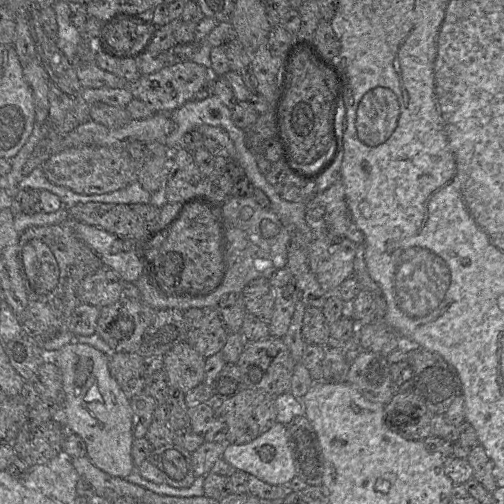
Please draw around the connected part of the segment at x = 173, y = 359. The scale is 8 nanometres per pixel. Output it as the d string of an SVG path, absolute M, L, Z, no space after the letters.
M186 341L180 342L163 356L163 370L171 388L187 393L204 380L205 360Z

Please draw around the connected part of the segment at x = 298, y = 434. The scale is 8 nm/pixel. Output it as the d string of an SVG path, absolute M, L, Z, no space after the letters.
M294 417L287 425L295 476L308 486L323 484L323 452L318 435L307 417Z

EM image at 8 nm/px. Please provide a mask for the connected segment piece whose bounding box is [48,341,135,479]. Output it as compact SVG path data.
M78 342L63 346L52 358L62 375L64 403L63 424L78 435L86 445L86 457L107 474L125 479L134 470L132 460L133 412L131 400L125 395L109 371L109 357L94 347Z

